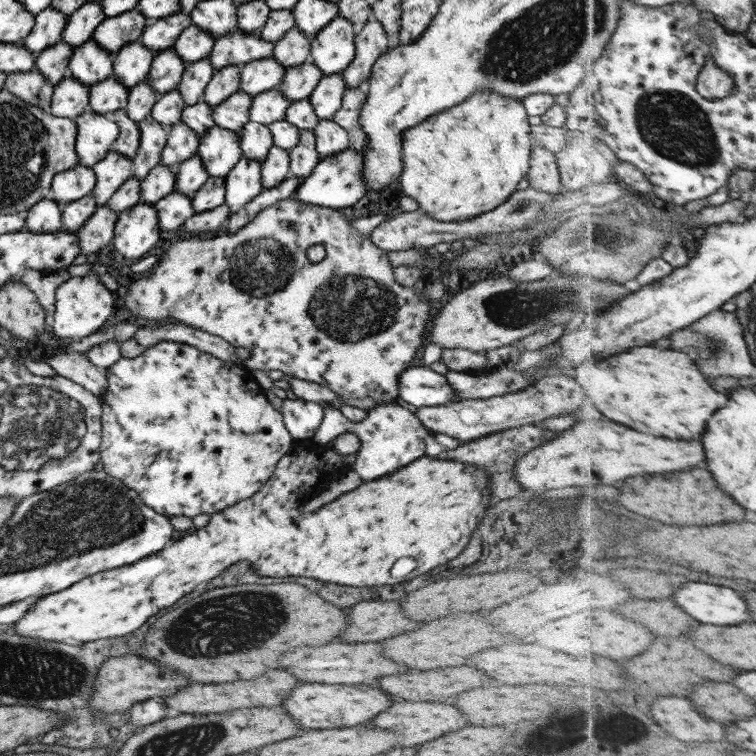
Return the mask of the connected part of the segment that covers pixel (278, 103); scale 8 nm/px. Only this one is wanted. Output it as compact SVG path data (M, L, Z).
M276 88L261 92L261 94L251 97L248 121L267 126L273 122L283 120L285 109L290 104Z

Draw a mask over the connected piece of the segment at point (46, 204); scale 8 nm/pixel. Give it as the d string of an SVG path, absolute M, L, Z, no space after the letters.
M50 196L39 200L25 212L25 228L31 233L57 233L61 226L61 206Z

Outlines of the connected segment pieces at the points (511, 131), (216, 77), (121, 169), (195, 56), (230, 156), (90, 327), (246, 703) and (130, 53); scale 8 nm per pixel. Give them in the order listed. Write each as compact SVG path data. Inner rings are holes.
M476 91L463 103L433 114L401 132L399 188L405 196L417 202L418 211L439 222L461 222L489 212L503 204L515 192L517 182L525 177L531 140L529 126L520 101Z
M227 66L214 70L205 91L200 97L200 102L211 108L217 107L223 100L238 92L239 70L237 66Z
M109 150L99 162L91 167L94 187L91 192L96 205L103 205L109 197L132 176L131 159Z
M191 24L179 34L179 37L173 43L172 49L177 52L177 56L186 65L208 58L213 43L214 39L207 32Z
M217 125L200 135L196 154L199 154L208 176L223 179L242 156L238 137Z
M88 272L80 277L69 277L56 288L54 294L54 311L50 318L51 330L57 338L81 340L81 337L92 335L107 322L113 312L112 292L99 282L95 272Z
M269 670L257 678L253 677L246 681L236 680L232 683L219 684L190 683L181 687L177 692L164 697L163 704L169 709L177 710L179 714L209 714L242 708L272 707L282 704L283 699L289 695L289 690L295 687L295 684L297 684L297 680L289 672Z
M141 42L125 44L112 56L112 76L123 84L125 89L132 88L147 76L155 54L147 50Z

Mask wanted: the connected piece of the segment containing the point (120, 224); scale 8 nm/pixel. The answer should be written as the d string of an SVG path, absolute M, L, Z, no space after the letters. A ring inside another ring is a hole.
M139 202L117 213L113 229L113 248L123 258L141 259L159 240L159 230L153 204Z

